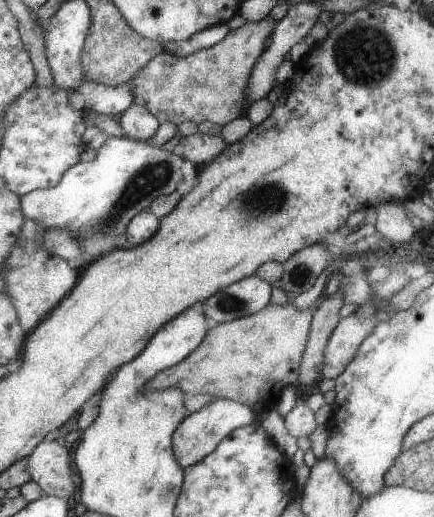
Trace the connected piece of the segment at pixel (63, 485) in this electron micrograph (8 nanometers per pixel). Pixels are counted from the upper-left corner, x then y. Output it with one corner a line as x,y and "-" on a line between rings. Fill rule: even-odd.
54,440
38,444
28,456
30,480
38,484
42,494
68,498
74,490
70,466
66,474
66,450

